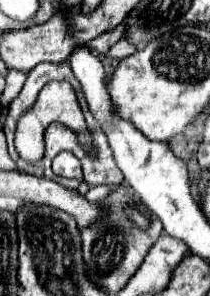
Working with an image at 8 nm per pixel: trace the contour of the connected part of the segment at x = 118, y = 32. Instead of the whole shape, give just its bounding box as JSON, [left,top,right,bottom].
[83,24,125,54]

